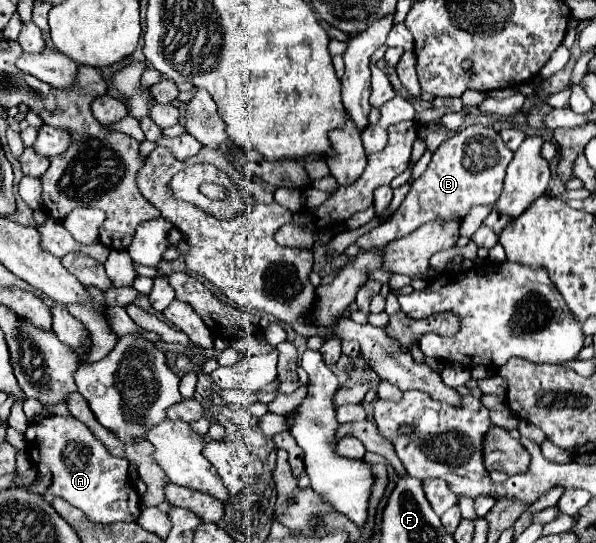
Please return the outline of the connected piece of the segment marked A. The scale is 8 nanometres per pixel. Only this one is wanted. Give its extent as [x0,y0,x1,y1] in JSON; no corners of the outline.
[25,416,141,524]

